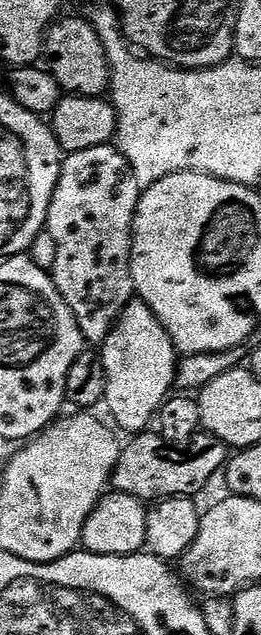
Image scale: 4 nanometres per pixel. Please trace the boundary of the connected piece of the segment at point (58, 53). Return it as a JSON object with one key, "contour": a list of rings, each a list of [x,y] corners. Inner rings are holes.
{"contour":[[[62,16],[53,22],[49,27],[48,33],[45,34],[45,47],[43,50],[44,60],[47,62],[47,68],[52,73],[53,78],[61,84],[62,90],[66,94],[74,97],[99,97],[110,88],[109,84],[109,64],[107,55],[103,51],[103,43],[99,35],[80,16],[74,17]]]}

